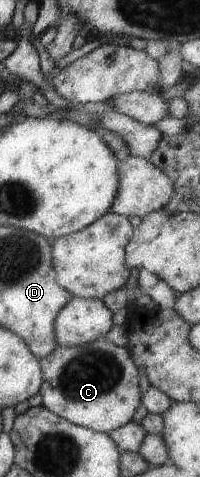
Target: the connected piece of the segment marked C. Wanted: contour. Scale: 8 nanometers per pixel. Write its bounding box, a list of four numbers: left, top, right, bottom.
[39,336,141,433]

